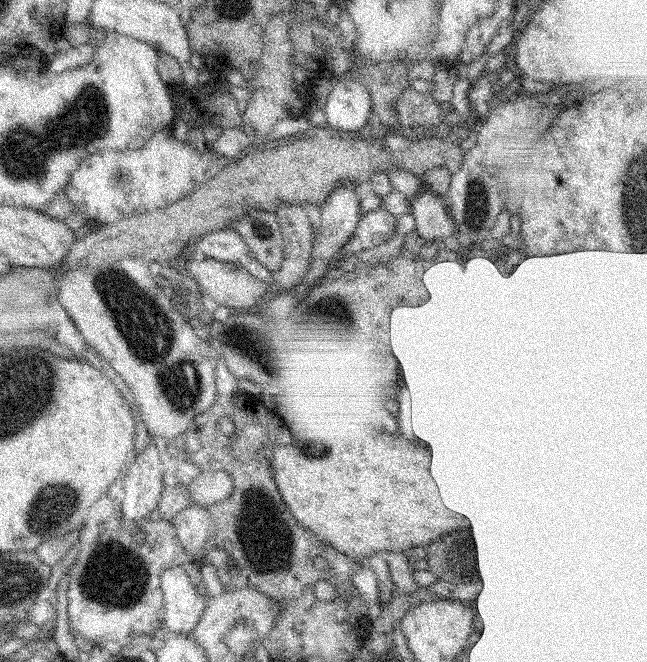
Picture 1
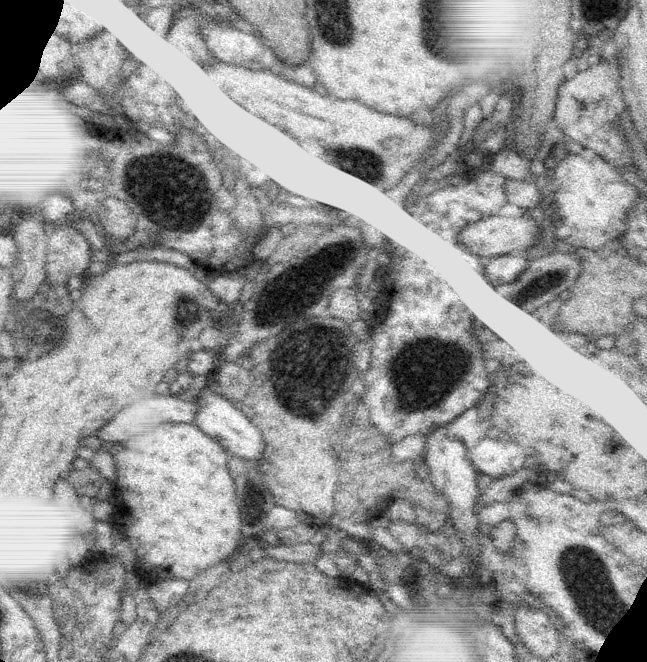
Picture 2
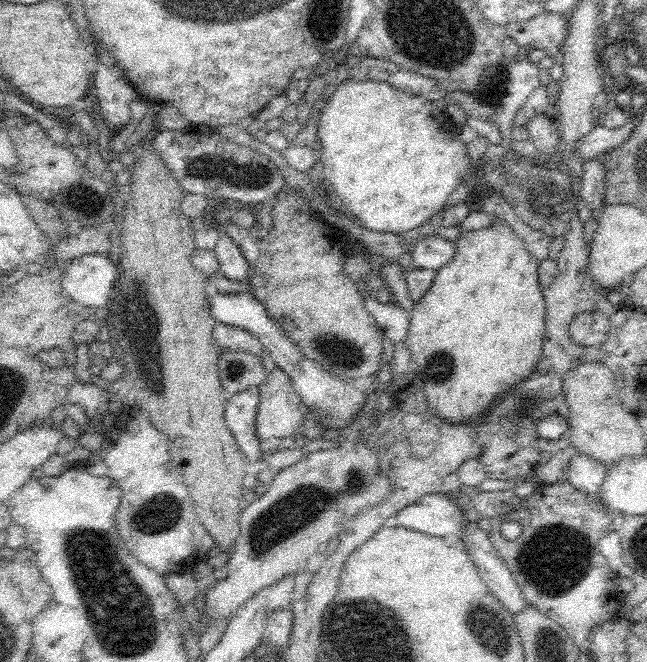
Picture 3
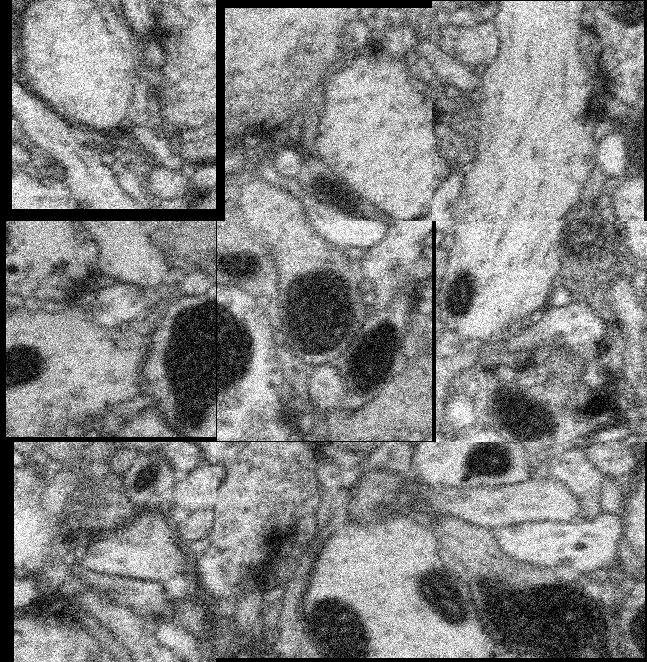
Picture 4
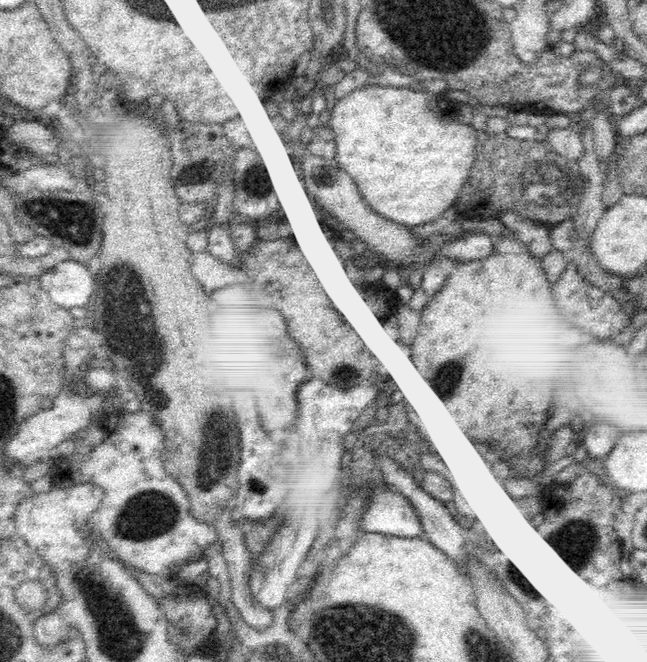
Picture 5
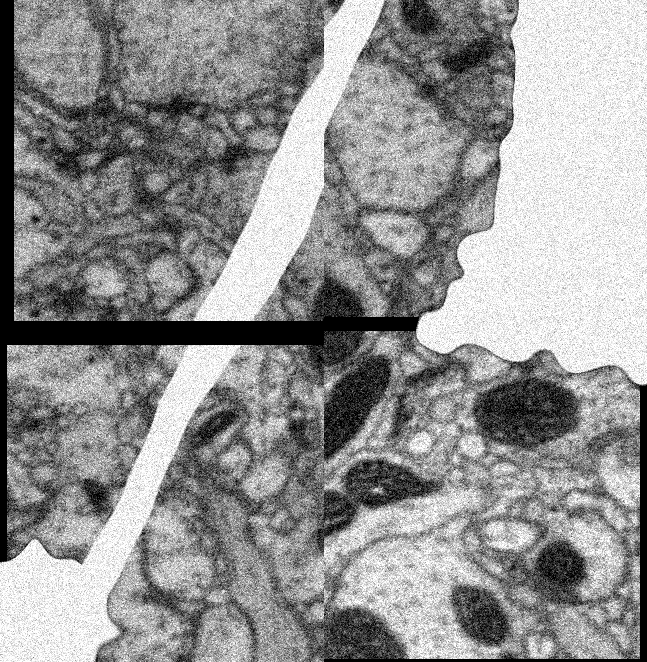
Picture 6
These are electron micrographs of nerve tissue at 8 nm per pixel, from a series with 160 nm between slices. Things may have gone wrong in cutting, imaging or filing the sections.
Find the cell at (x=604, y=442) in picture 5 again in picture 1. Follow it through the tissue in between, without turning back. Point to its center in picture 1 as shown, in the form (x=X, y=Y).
(x=183, y=608)

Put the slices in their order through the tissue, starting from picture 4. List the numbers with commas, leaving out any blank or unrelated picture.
4, 2, 6, 1, 3, 5

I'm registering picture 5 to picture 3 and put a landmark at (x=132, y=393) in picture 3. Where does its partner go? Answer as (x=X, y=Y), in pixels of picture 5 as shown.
(x=127, y=397)

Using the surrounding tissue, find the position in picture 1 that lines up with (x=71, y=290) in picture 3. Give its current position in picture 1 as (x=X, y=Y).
(x=344, y=76)

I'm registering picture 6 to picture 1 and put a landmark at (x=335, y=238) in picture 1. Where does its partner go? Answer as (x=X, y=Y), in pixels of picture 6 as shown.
(x=267, y=312)

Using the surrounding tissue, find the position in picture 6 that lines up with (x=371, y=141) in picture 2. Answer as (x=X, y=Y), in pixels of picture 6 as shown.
(x=374, y=510)

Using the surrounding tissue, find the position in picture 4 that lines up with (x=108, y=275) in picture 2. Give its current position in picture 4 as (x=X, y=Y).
(x=542, y=308)

